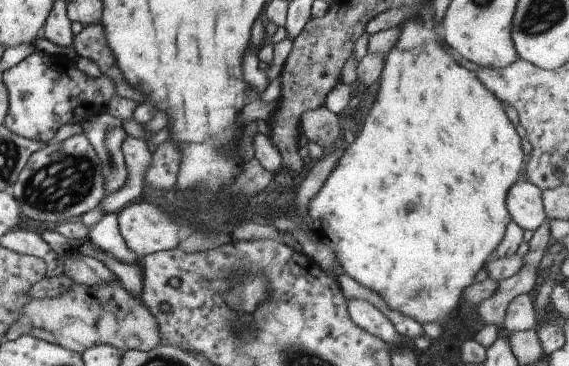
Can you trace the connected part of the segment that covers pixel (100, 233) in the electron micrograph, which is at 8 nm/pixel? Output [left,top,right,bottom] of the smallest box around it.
[84,214,141,269]

